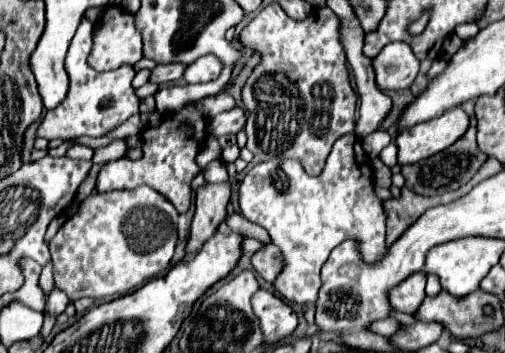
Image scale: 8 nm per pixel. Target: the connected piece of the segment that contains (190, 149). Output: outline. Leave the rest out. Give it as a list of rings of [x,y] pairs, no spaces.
[[[186,105],[174,111],[170,117],[162,119],[158,127],[146,127],[142,131],[144,157],[140,163],[124,163],[124,159],[106,163],[100,169],[96,191],[108,193],[112,189],[136,189],[140,185],[148,185],[158,193],[162,193],[170,203],[174,203],[174,207],[180,213],[186,213],[190,209],[190,199],[192,199],[190,181],[200,171],[194,157],[200,151],[204,139],[206,139],[206,119],[194,107]]]

